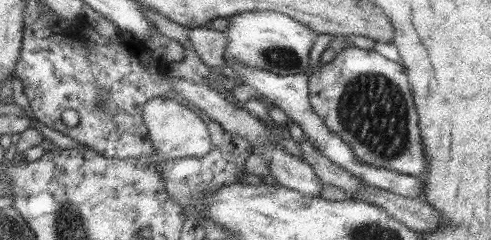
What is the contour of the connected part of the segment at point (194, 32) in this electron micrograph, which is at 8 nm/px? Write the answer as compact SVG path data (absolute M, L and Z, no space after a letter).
M206 26L195 27L189 29L187 41L205 66L211 66L211 68L223 66L225 38L222 32L215 32Z

